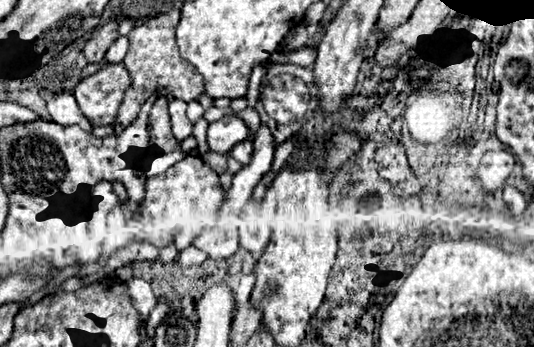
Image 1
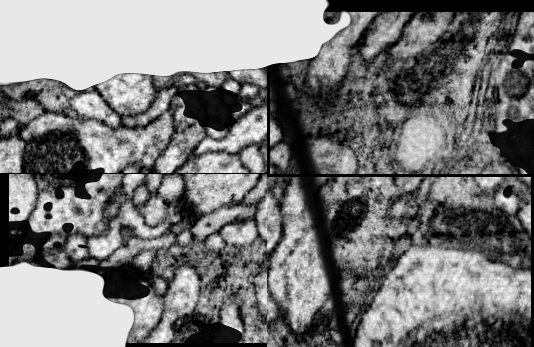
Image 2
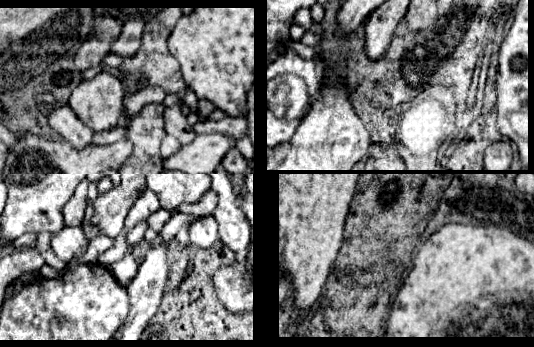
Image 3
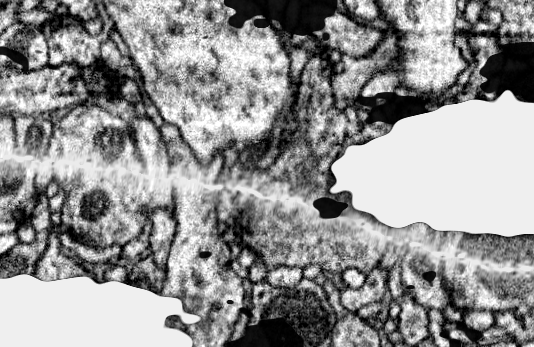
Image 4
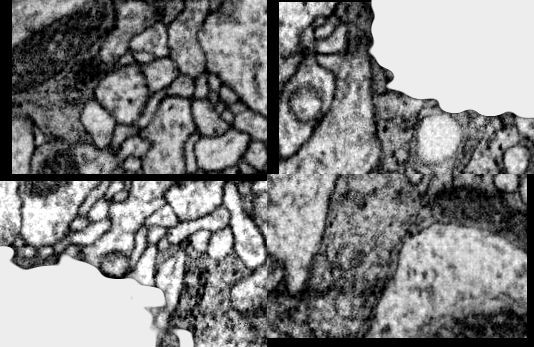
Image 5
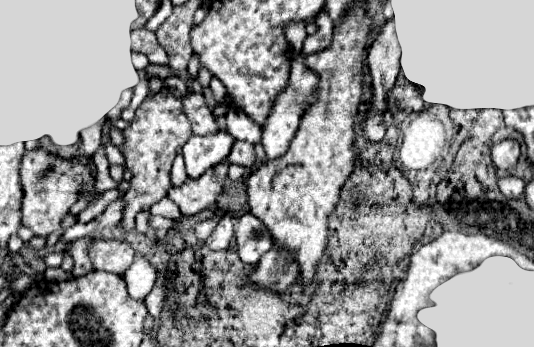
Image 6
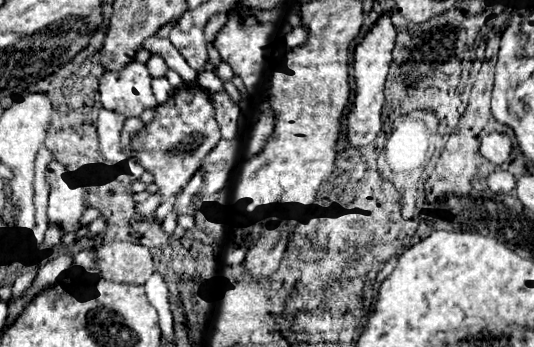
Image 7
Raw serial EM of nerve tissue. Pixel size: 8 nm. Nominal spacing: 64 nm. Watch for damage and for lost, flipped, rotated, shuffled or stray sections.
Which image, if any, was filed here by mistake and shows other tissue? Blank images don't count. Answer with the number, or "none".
4

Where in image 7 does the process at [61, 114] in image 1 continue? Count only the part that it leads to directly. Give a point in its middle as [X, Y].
[110, 122]

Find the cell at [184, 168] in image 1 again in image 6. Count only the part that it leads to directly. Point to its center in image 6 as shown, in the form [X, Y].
[196, 195]

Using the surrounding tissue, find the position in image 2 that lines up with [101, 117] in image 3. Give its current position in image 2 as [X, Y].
[133, 101]

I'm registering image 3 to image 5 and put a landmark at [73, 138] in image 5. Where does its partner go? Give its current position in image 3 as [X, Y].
[48, 145]

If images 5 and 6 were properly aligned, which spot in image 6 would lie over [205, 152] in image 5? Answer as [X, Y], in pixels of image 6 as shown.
[193, 152]

